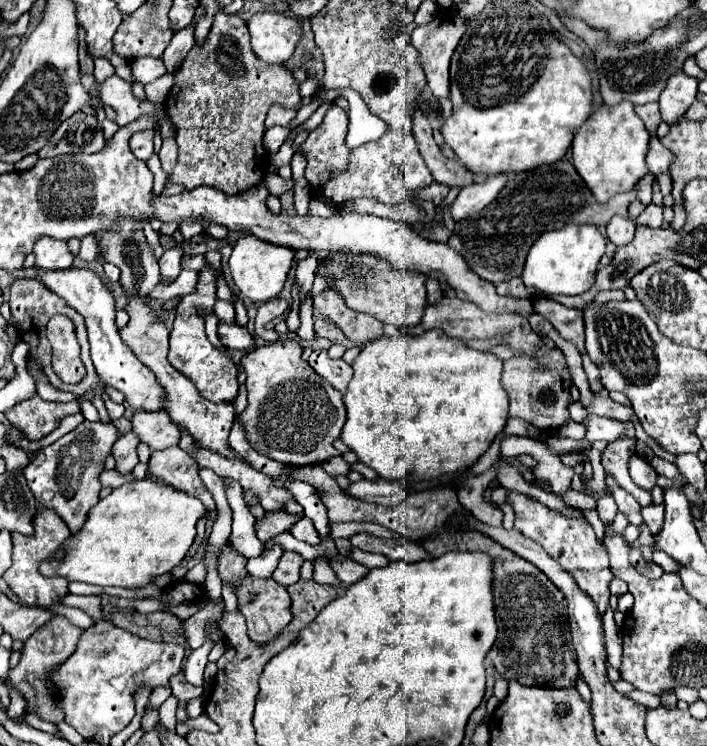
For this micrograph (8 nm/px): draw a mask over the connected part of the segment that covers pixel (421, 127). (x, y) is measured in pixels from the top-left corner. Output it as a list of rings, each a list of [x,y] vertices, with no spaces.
[[[417,110],[415,112],[415,118],[413,118],[413,132],[415,132],[415,140],[419,144],[419,150],[421,150],[421,156],[425,158],[425,164],[429,166],[433,178],[449,188],[457,186],[457,188],[463,188],[467,184],[465,180],[465,168],[457,162],[457,160],[451,160],[447,158],[441,148],[435,144],[433,140],[433,134],[431,134],[431,126],[427,122],[427,118]]]

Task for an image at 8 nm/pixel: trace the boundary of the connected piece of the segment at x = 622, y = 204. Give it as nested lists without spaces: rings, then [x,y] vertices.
[[[559,160],[549,166],[519,172],[515,174],[515,178],[513,174],[509,174],[507,184],[493,200],[493,204],[489,204],[479,214],[457,222],[447,244],[461,254],[461,258],[479,278],[499,284],[521,276],[525,256],[541,234],[549,230],[559,230],[565,224],[607,226],[615,214],[629,218],[627,206],[633,200],[635,190],[627,194],[617,194],[607,204],[595,202],[593,194],[587,190],[573,164],[567,160]]]

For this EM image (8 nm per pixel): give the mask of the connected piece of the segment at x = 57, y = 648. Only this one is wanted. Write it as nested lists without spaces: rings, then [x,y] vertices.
[[[55,616],[37,630],[39,632],[35,632],[35,636],[31,636],[27,640],[27,644],[23,646],[19,664],[9,670],[11,672],[11,684],[15,684],[15,688],[19,688],[19,692],[23,692],[23,696],[27,696],[27,702],[31,704],[31,712],[39,714],[47,722],[57,724],[63,720],[63,712],[59,712],[55,708],[53,694],[51,694],[53,688],[51,688],[51,684],[47,684],[47,676],[53,670],[53,666],[61,664],[61,660],[67,660],[67,656],[71,656],[71,652],[75,652],[75,646],[77,646],[77,642],[85,630],[71,624],[65,616]]]

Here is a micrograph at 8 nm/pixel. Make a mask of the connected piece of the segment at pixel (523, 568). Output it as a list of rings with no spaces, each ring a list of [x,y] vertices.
[[[457,530],[457,532],[443,532],[419,542],[431,556],[441,556],[447,550],[481,550],[493,560],[493,602],[495,602],[495,618],[497,618],[497,640],[489,650],[489,660],[493,662],[495,670],[505,680],[517,680],[523,686],[551,686],[551,688],[567,688],[575,684],[575,676],[579,674],[575,650],[571,644],[569,628],[567,628],[567,604],[563,594],[551,584],[551,580],[537,570],[531,562],[523,560],[521,556],[509,552],[489,536],[483,536],[477,530]]]

